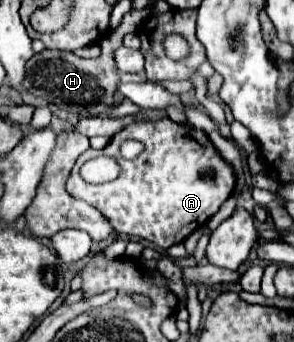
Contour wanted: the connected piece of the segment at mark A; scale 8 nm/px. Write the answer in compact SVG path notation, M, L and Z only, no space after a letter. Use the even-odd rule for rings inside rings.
M164 116L164 118L158 118L158 120L132 122L124 130L114 134L106 148L102 148L102 150L94 150L94 148L86 150L76 160L66 188L74 198L84 200L84 202L92 204L94 208L98 208L110 220L110 224L114 226L114 230L118 234L126 234L126 236L134 236L134 238L146 240L146 242L152 242L162 252L166 252L170 246L184 242L192 232L202 228L218 212L218 208L232 196L232 192L236 188L236 174L234 174L232 166L222 158L222 154L214 148L214 144L206 136L206 132L202 132L200 128L194 128L190 124L176 124L168 116ZM124 140L138 140L138 142L144 144L144 150L140 152L138 158L126 160L120 154L120 146L122 146ZM96 156L112 156L112 158L116 158L120 162L120 166L122 166L120 176L116 180L112 180L112 182L98 184L98 186L84 182L80 178L78 170L86 160L96 158Z

